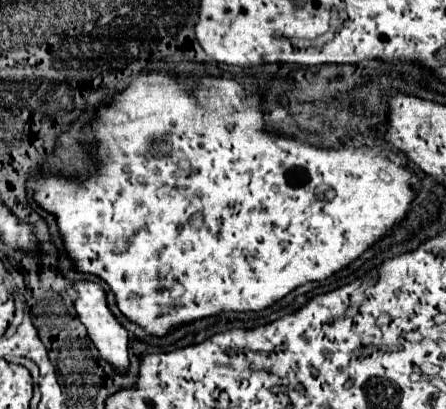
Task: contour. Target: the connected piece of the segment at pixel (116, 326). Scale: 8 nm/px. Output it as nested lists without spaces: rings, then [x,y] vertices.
[[[77,281],[75,283],[75,289],[79,293],[77,301],[75,301],[75,309],[77,309],[77,315],[81,319],[81,323],[87,327],[87,333],[89,333],[89,339],[93,341],[93,345],[97,347],[99,355],[119,373],[119,375],[125,375],[129,371],[129,353],[127,353],[127,331],[123,329],[123,325],[115,319],[115,315],[109,311],[107,307],[107,301],[105,301],[105,291],[101,289],[99,283],[93,283],[93,281]]]

